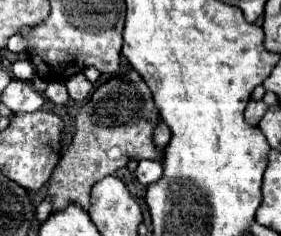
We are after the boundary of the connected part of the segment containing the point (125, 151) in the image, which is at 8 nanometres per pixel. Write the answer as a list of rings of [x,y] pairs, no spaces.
[[[134,69],[100,85],[78,109],[72,145],[66,155],[62,155],[48,183],[48,199],[52,201],[54,211],[60,211],[70,203],[80,203],[88,209],[90,189],[104,175],[122,169],[130,159],[158,159],[158,147],[152,143],[152,131],[158,119],[160,113],[154,105],[152,93]]]

